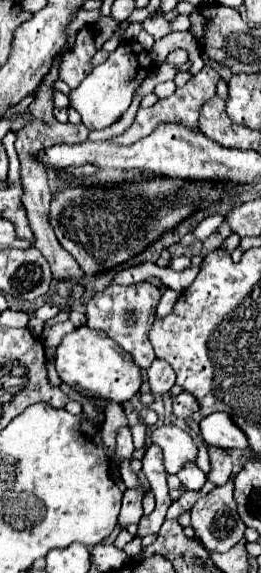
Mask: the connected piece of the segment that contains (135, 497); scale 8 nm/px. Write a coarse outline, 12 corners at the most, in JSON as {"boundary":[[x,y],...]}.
{"boundary":[[143,472],[137,474],[141,486],[123,494],[119,524],[139,522],[141,500],[149,490]]}

